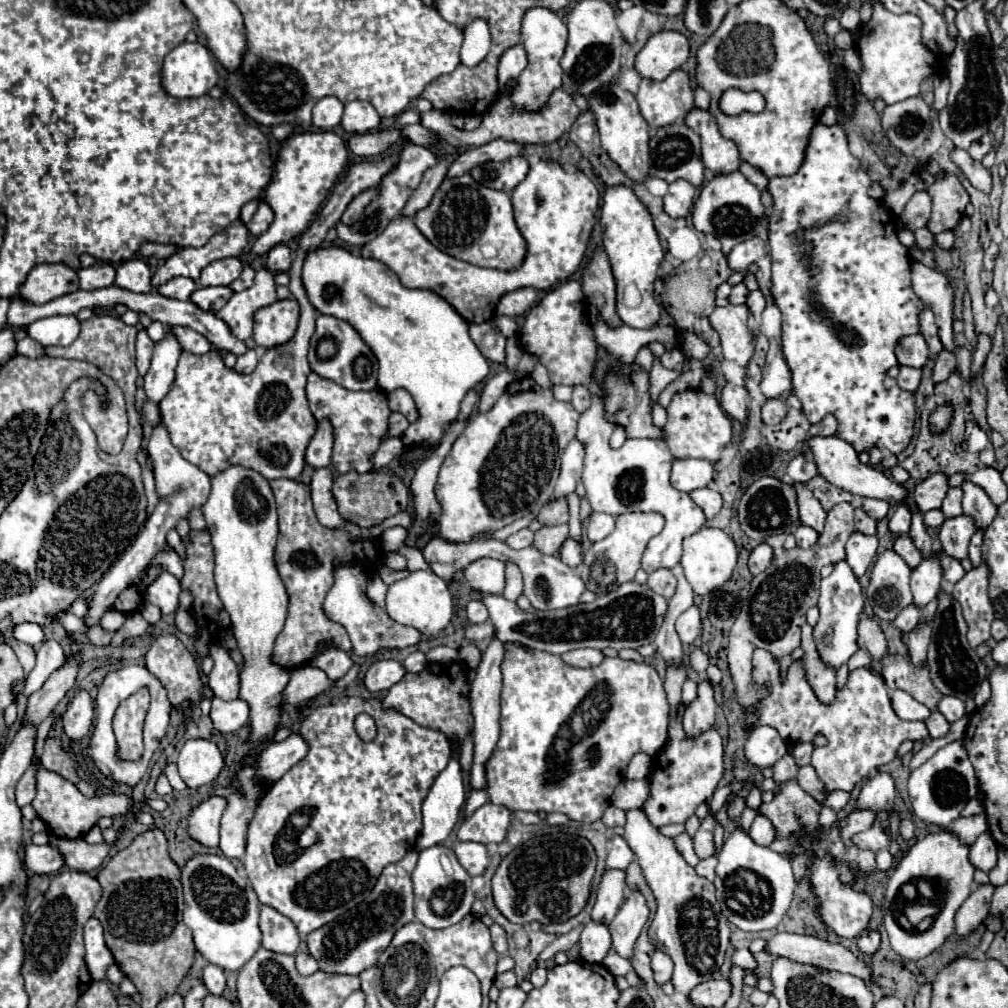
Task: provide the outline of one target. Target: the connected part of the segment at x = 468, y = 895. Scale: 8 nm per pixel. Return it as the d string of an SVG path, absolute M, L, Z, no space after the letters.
M431 846L419 852L417 866L413 870L413 888L415 888L415 920L429 928L447 928L463 920L471 912L475 892L471 888L471 876L459 864L455 852L447 846Z

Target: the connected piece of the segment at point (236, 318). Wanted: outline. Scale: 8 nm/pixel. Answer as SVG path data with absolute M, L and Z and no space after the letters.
M261 268L255 274L253 286L243 292L235 292L215 316L229 326L235 338L247 342L253 334L253 314L273 302L277 302L273 274L267 268Z

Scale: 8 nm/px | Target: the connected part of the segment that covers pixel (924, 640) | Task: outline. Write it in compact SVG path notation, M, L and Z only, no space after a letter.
M921 622L915 630L903 634L913 666L927 666L927 646L931 640L931 624L933 622Z

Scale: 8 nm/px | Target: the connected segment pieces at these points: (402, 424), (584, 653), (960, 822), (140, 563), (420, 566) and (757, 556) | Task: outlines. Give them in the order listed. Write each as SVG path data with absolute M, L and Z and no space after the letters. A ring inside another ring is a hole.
M391 414L389 416L389 428L387 428L387 438L397 438L407 430L409 422L403 414Z
M579 648L579 650L571 650L563 654L561 660L573 668L591 668L603 660L603 652L593 648Z
M975 814L975 816L969 816L969 818L957 818L957 820L951 822L951 826L949 826L949 830L951 830L953 834L957 834L959 840L961 840L963 844L967 844L967 846L971 846L971 844L977 840L977 836L979 836L981 832L985 832L987 828L989 828L989 826L987 826L985 814Z
M159 422L157 426L153 426L151 438L149 438L149 458L153 462L153 476L157 482L157 490L165 490L171 494L161 494L159 496L159 504L155 506L153 514L147 518L147 522L141 526L137 538L133 540L133 544L121 554L121 558L111 566L111 570L101 578L101 582L97 584L97 588L93 590L93 600L89 604L87 610L87 624L99 624L99 618L111 608L111 602L115 602L117 594L127 588L149 564L151 560L163 550L165 542L167 542L167 534L169 530L177 528L177 524L185 518L189 518L191 510L195 508L203 508L203 504L209 498L211 492L211 476L205 474L201 468L197 468L195 464L191 464L189 460L185 460L181 456L181 452L173 446L169 432L165 428L163 422ZM169 482L169 484L165 484ZM167 486L167 488L165 488Z
M403 546L403 548L399 550L399 554L403 554L403 556L407 558L407 562L409 562L409 570L429 570L429 564L427 564L427 560L423 558L421 550Z
M759 544L757 548L753 548L753 552L749 556L749 570L751 570L751 574L753 576L761 574L769 566L771 558L773 558L773 548L769 544Z

